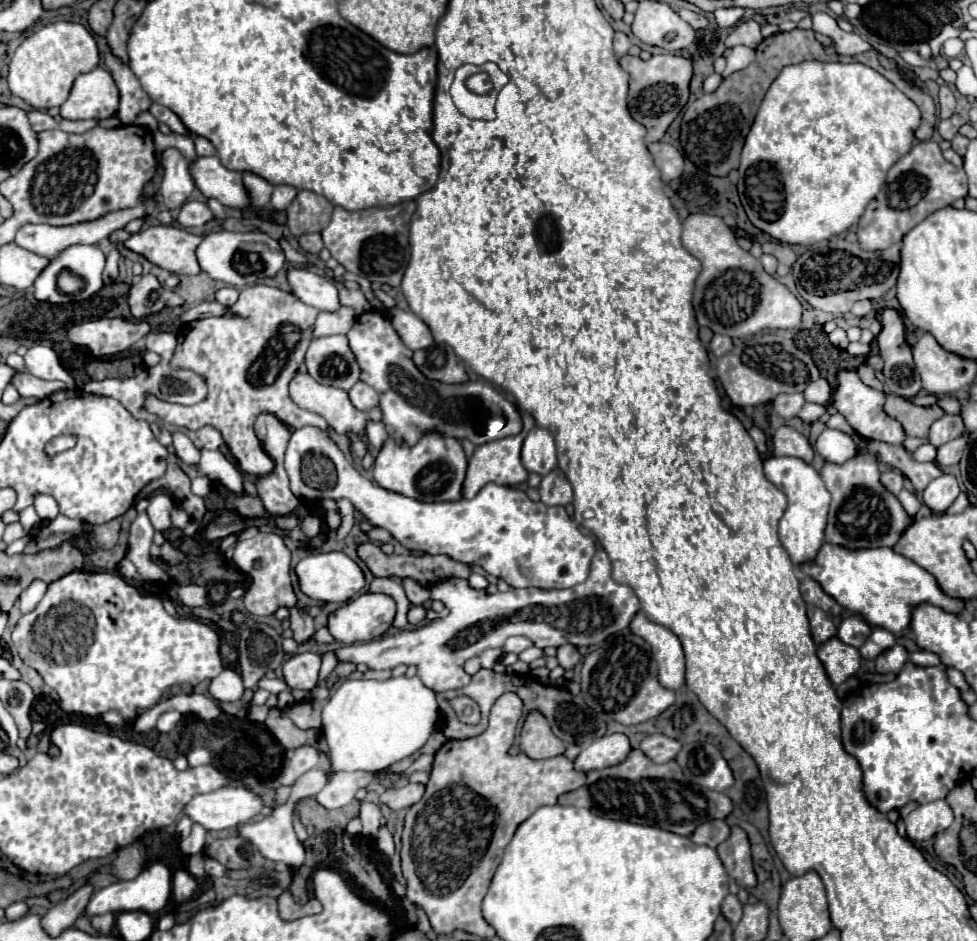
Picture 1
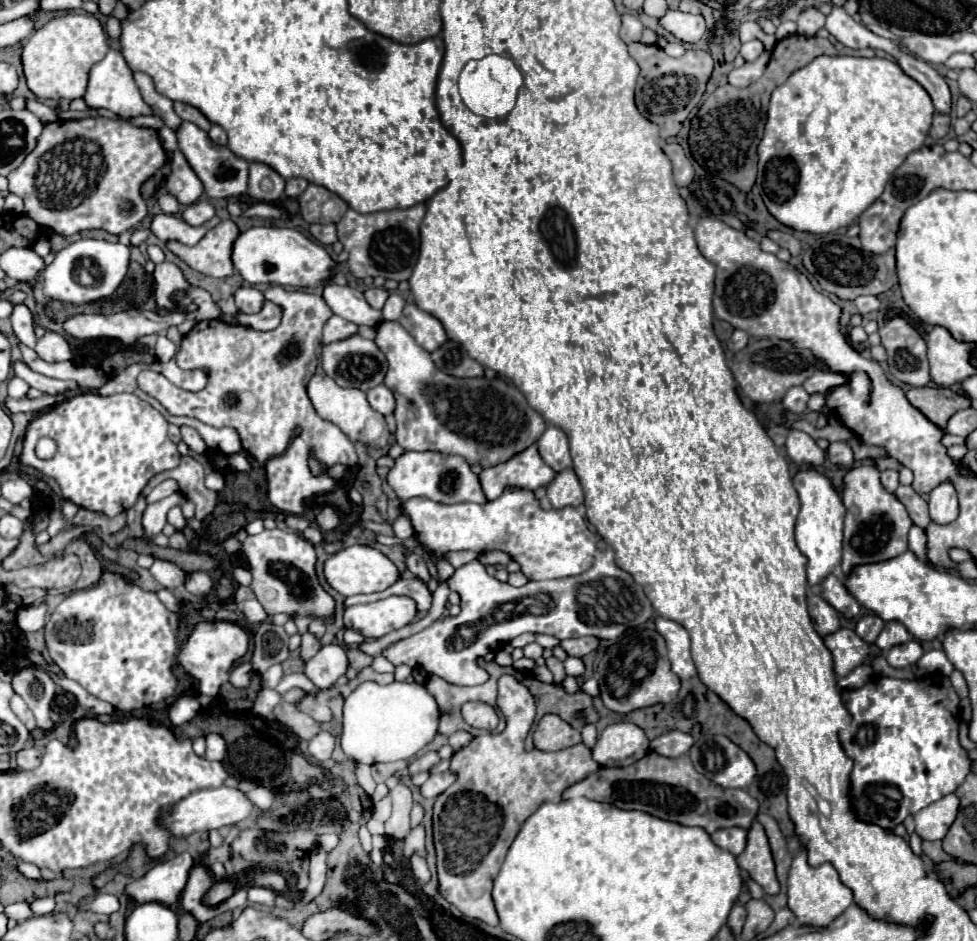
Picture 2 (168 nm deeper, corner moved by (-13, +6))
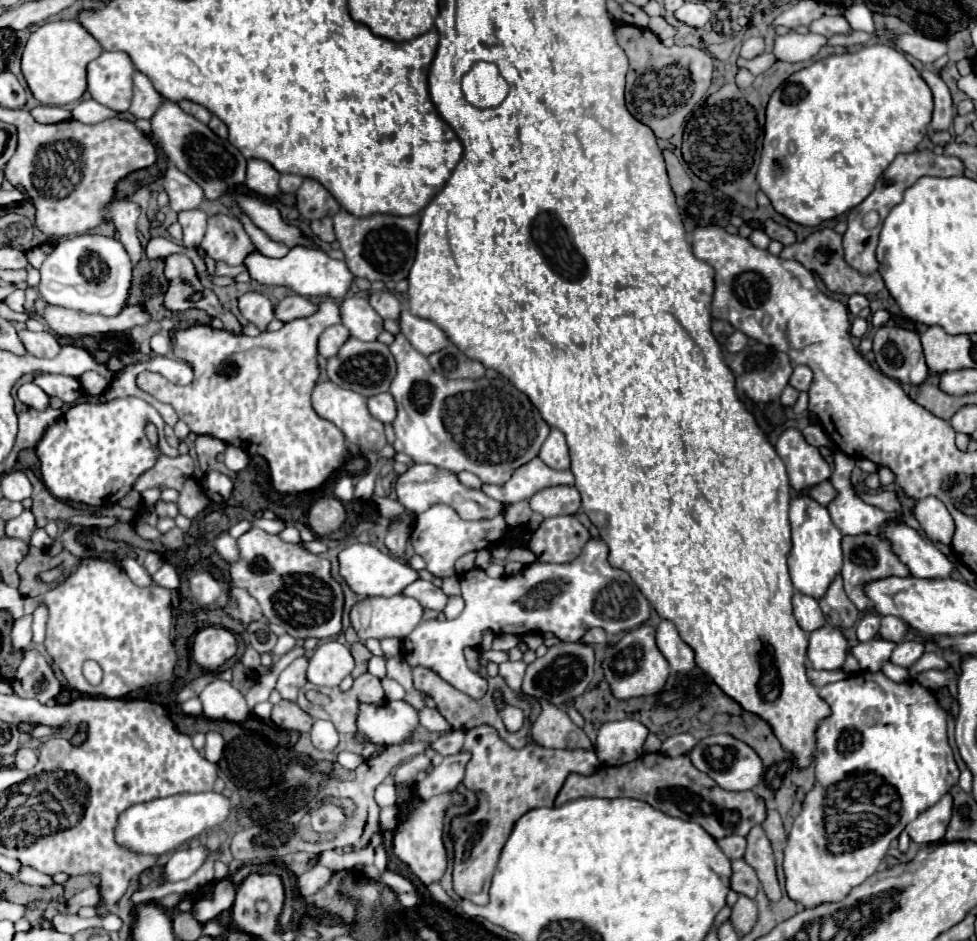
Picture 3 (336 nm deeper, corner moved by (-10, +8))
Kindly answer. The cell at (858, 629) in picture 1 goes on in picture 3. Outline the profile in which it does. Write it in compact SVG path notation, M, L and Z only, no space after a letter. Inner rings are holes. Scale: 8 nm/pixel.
M866 613L858 627L856 627L856 633L858 633L858 641L870 641L878 635L878 629L880 629L880 617L874 615L874 613Z

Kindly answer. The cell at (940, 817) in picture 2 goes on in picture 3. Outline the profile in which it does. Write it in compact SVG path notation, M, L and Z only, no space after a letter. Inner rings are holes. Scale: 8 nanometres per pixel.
M946 793L936 805L928 807L926 811L922 811L908 827L906 833L910 835L910 839L918 845L926 845L926 843L938 843L944 839L948 821L952 815L952 795Z

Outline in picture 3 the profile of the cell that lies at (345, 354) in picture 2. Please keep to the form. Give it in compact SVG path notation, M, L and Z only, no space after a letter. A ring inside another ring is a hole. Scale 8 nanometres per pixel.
M350 337L340 353L332 359L328 359L328 377L332 383L344 387L344 389L350 389L350 391L356 391L364 397L374 397L378 393L384 393L388 391L394 375L396 375L396 363L394 363L394 357L388 349L388 345L380 343L380 341L372 341L372 343L364 343L364 341L358 341L354 337Z

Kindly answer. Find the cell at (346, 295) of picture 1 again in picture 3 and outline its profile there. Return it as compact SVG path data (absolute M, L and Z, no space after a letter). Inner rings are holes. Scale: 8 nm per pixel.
M390 291L370 293L370 305L376 309L376 313L378 313L382 319L394 319L394 321L400 319L402 305L400 305L400 301L396 299L396 295L390 293Z

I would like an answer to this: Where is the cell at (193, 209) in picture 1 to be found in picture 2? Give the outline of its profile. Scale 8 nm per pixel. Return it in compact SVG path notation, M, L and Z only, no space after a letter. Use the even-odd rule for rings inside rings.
M197 201L193 205L189 205L185 211L183 211L183 219L189 223L189 225L201 225L205 221L209 221L211 217L215 215L215 209L209 201Z

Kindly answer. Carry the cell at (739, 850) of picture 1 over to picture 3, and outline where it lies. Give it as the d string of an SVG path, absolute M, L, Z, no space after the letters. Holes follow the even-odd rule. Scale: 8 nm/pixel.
M756 827L756 829L752 829L752 833L748 833L746 839L748 839L748 847L746 847L744 861L756 871L768 899L780 901L782 893L780 893L778 879L776 879L774 855L772 855L772 847L770 847L766 833L762 831L762 827Z

